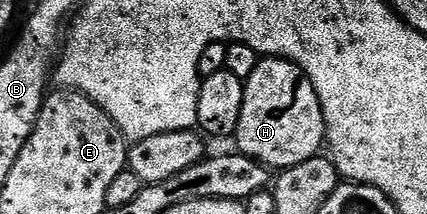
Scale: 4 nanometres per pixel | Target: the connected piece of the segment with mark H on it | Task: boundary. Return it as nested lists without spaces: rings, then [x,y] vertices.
[[[265,56],[256,65],[254,75],[248,77],[244,87],[244,106],[241,107],[240,122],[237,123],[234,134],[235,141],[235,148],[245,157],[253,157],[255,161],[259,161],[272,171],[283,171],[298,163],[306,163],[306,159],[321,152],[326,141],[324,112],[314,91],[314,83],[310,83],[310,79],[293,61],[286,61],[282,57]]]

